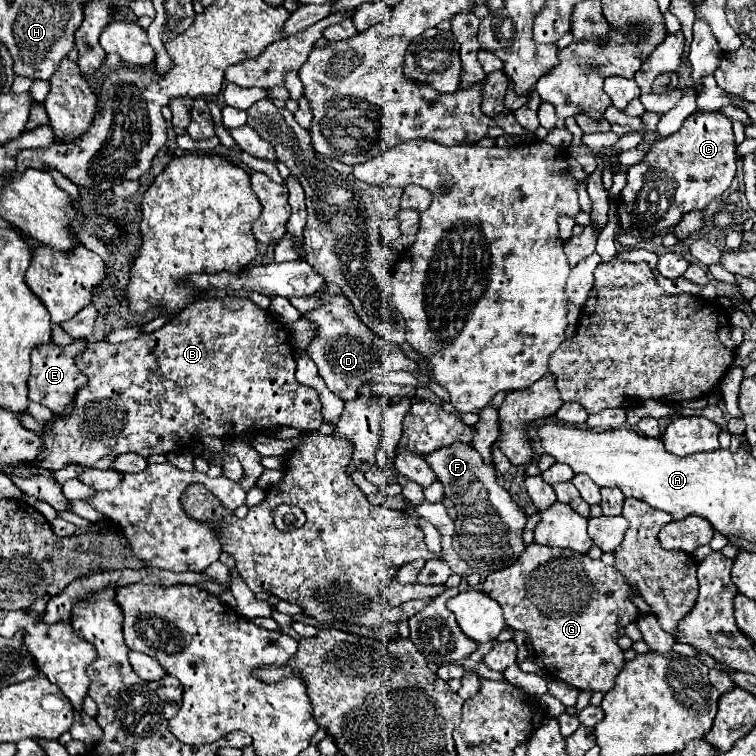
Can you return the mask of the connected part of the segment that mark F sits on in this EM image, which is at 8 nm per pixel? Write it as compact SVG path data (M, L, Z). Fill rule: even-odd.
M452 442L446 448L438 448L424 456L436 474L436 480L444 484L444 496L454 502L458 512L456 532L452 544L462 560L474 572L494 572L506 568L518 560L526 544L522 540L526 526L526 512L520 508L512 496L496 482L496 468L470 446Z

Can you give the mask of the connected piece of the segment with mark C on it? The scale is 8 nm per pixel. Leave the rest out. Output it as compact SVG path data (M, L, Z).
M720 112L692 114L676 134L656 142L642 162L628 168L628 182L622 190L622 200L640 228L666 232L676 226L686 212L706 208L730 186L734 174L736 154L730 118Z

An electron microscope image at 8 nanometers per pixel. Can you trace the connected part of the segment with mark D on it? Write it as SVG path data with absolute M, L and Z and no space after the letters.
M318 290L320 306L316 310L304 312L302 318L316 324L316 336L308 344L308 356L316 362L318 374L326 382L326 386L338 394L342 400L352 400L360 388L360 384L374 380L386 372L406 370L410 374L418 372L418 364L410 360L400 346L376 336L356 314L352 304L342 296L328 296L326 290Z

